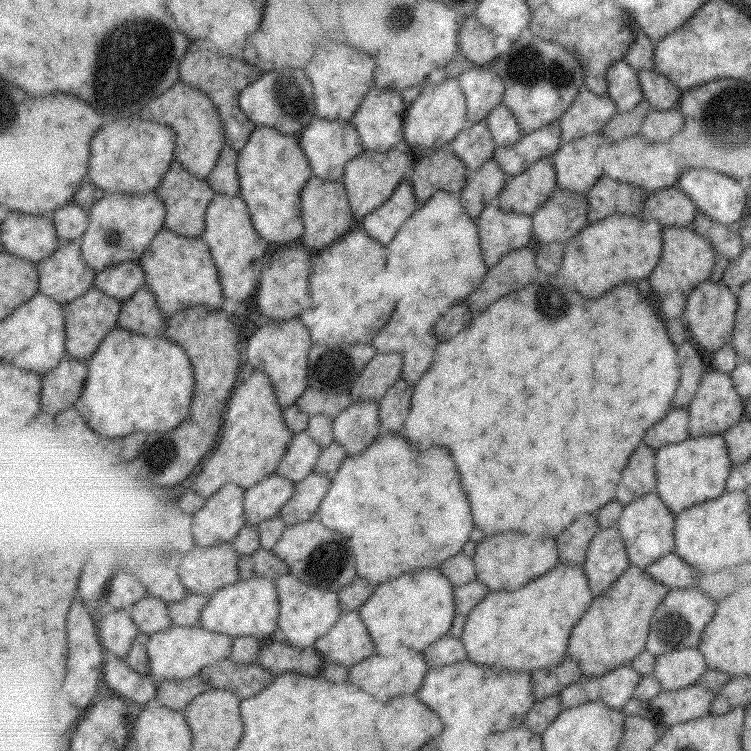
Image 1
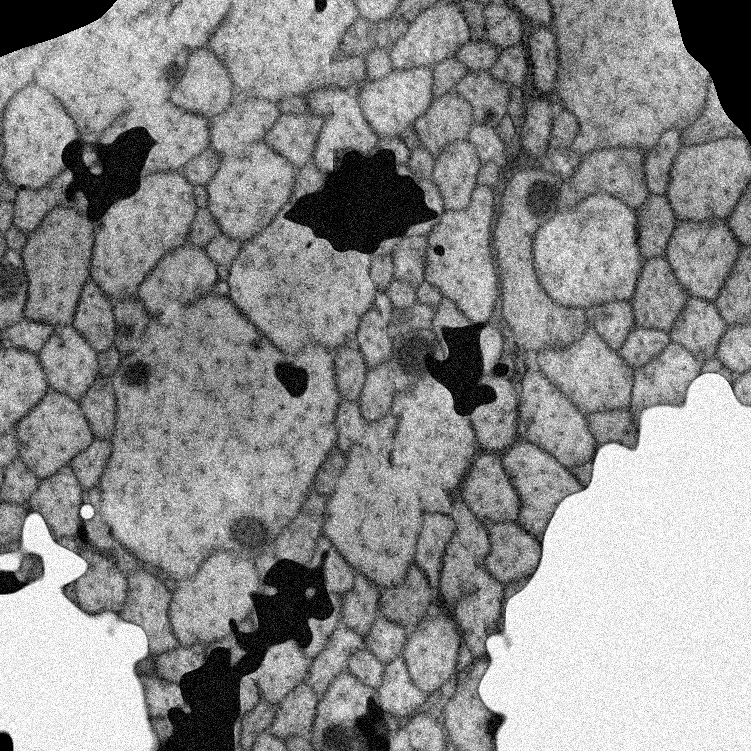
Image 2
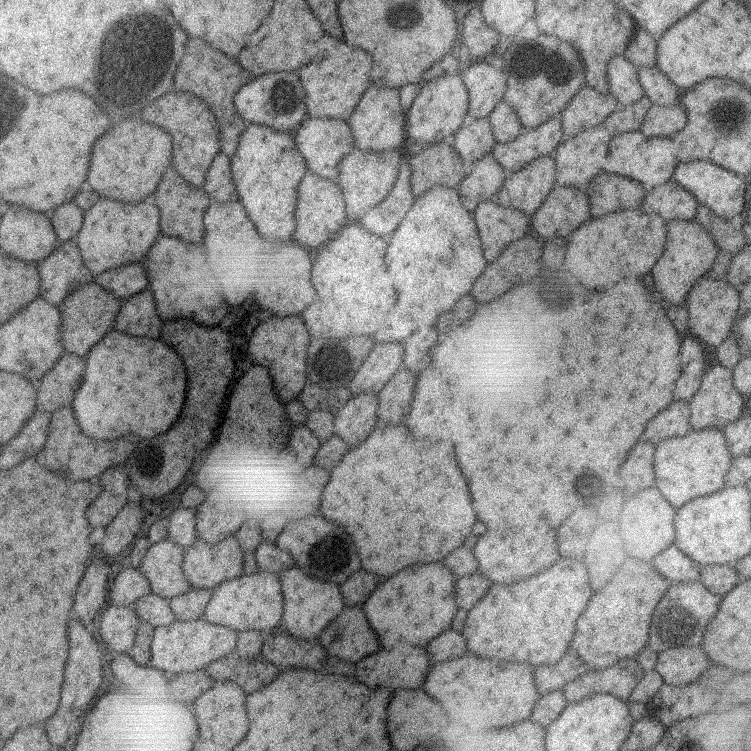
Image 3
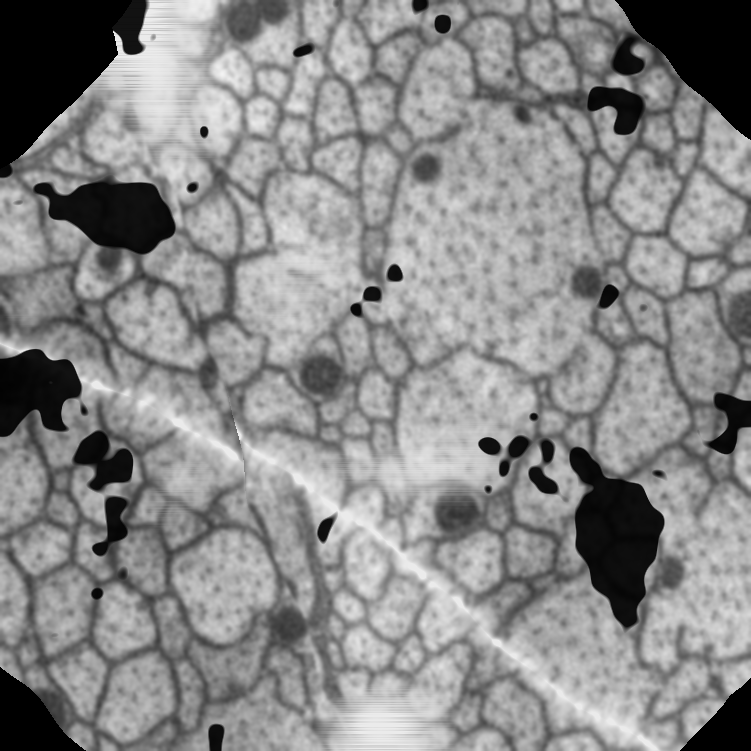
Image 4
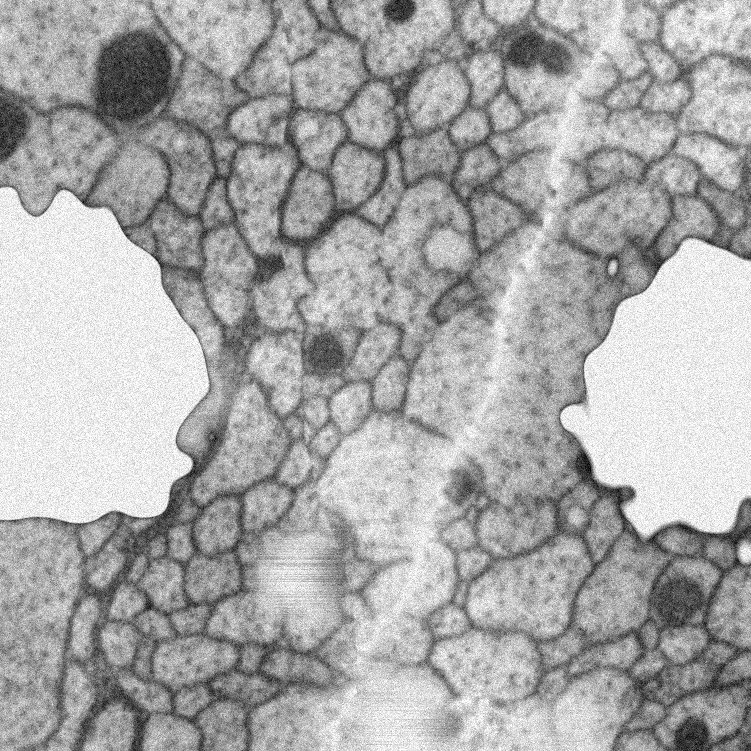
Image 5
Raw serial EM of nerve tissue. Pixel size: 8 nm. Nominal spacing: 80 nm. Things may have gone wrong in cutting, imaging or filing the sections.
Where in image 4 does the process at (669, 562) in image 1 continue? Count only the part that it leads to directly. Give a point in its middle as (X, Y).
(706, 273)

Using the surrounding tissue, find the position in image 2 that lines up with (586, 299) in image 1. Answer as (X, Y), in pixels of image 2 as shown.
(219, 544)

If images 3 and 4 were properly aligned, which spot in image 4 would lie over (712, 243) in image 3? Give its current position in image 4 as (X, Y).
(504, 22)

